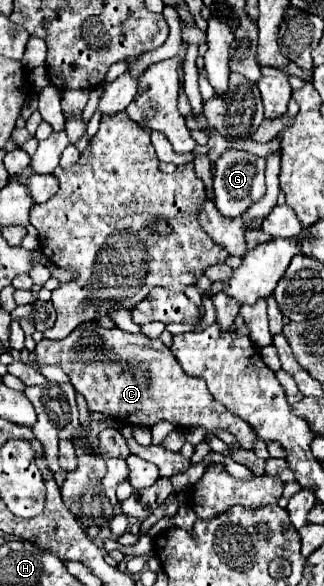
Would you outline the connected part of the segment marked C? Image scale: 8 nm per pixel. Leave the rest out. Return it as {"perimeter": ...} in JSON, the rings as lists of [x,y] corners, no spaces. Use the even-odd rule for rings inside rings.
{"perimeter":[[[82,323],[62,341],[36,343],[36,359],[38,367],[60,367],[70,377],[74,389],[86,397],[92,411],[148,429],[160,421],[168,421],[182,431],[200,427],[206,431],[206,441],[216,431],[228,429],[242,449],[254,449],[256,433],[252,427],[236,419],[236,415],[228,415],[224,405],[212,399],[204,381],[184,375],[180,363],[160,339],[150,339],[144,333],[126,333],[116,327],[102,329],[98,323]]]}

